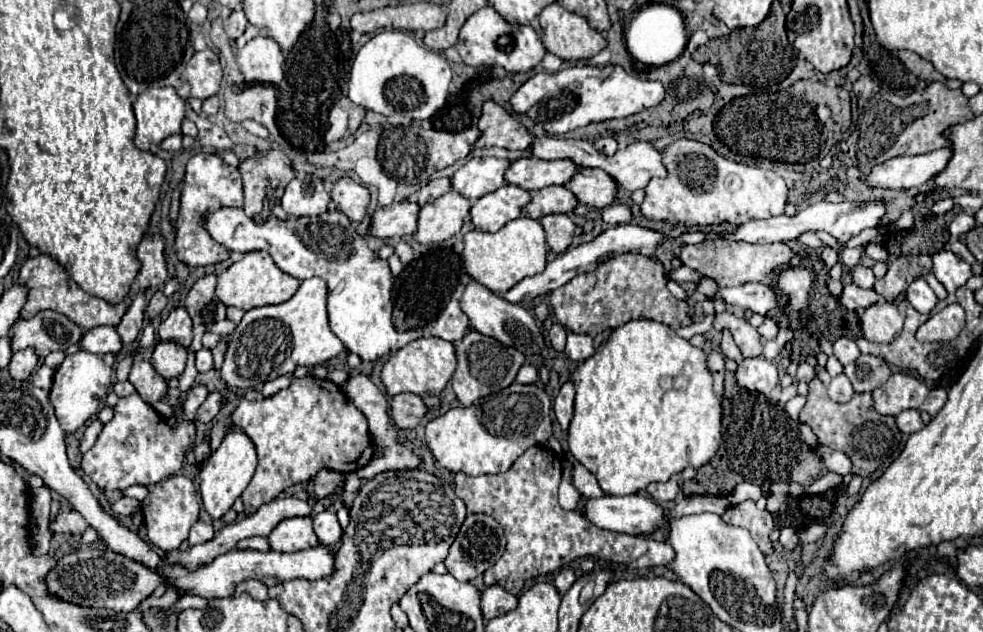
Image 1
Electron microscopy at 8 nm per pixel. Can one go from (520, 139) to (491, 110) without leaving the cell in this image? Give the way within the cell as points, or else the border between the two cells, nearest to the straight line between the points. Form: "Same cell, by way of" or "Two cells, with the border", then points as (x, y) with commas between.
Same cell, by way of (498, 129)

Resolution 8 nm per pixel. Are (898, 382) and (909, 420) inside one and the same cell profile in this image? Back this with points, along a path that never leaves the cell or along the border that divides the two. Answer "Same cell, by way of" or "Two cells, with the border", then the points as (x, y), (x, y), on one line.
Two cells, with the border (895, 417), (897, 417), (899, 414), (901, 414), (901, 412), (904, 412), (905, 410), (920, 409)

